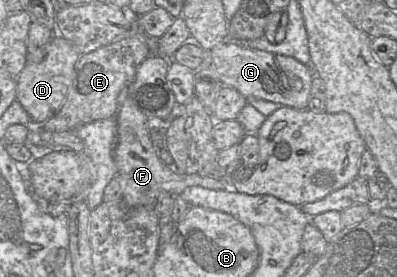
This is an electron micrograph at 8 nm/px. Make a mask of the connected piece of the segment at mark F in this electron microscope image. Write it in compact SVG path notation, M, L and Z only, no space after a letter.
M124 89L118 97L118 111L116 113L117 139L114 147L114 161L122 189L122 200L128 207L153 207L163 194L180 195L182 191L191 186L200 186L207 189L225 189L226 184L210 176L199 173L177 174L161 161L154 146L148 118L140 111L134 101L127 96Z

